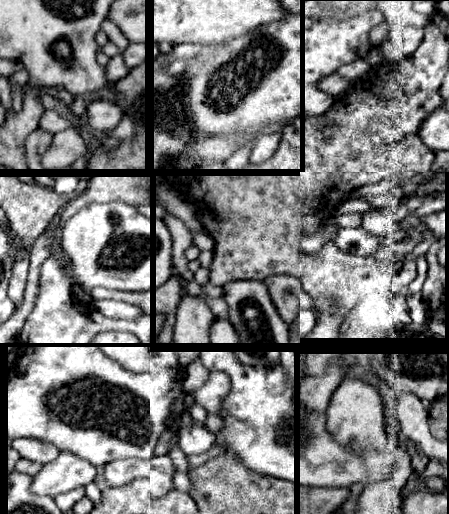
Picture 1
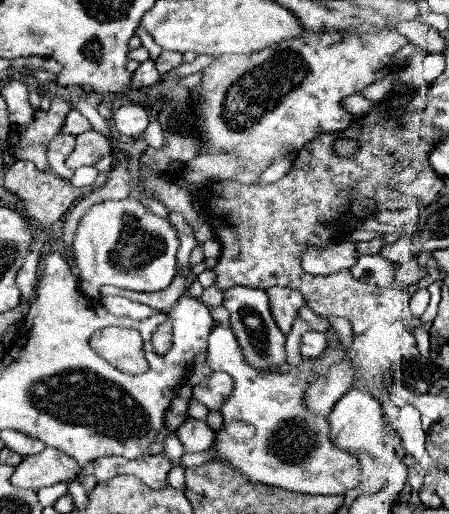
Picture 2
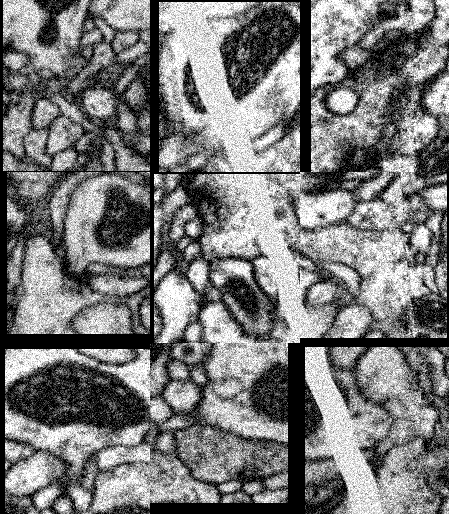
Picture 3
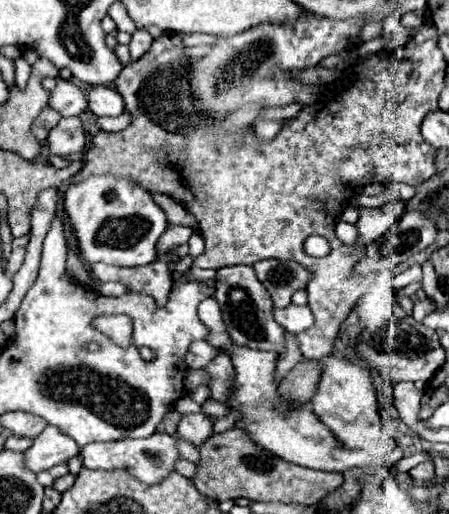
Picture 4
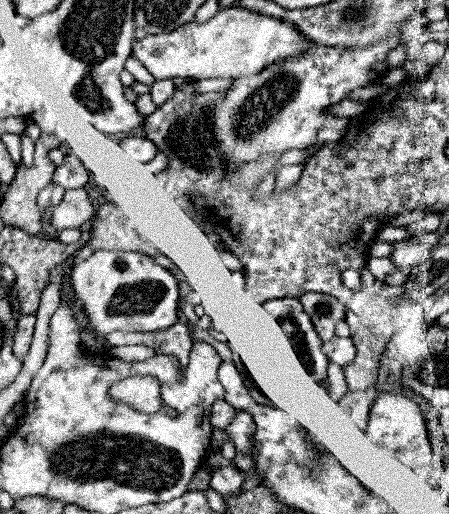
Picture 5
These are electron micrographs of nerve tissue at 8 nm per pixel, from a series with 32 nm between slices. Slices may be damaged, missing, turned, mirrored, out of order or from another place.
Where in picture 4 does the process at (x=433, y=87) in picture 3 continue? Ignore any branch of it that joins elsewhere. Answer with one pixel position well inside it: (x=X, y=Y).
(x=444, y=130)

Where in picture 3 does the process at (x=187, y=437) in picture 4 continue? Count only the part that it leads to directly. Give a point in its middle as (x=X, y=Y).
(x=184, y=396)

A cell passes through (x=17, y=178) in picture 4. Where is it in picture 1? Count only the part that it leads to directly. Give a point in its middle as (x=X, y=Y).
(x=27, y=211)

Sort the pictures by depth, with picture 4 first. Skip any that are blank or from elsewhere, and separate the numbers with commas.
4, 5, 1, 2, 3

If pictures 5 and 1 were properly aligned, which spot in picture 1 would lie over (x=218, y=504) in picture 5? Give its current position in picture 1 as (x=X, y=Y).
(x=187, y=469)

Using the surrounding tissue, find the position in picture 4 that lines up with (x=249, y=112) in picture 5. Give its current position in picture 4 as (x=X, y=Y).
(x=227, y=70)

